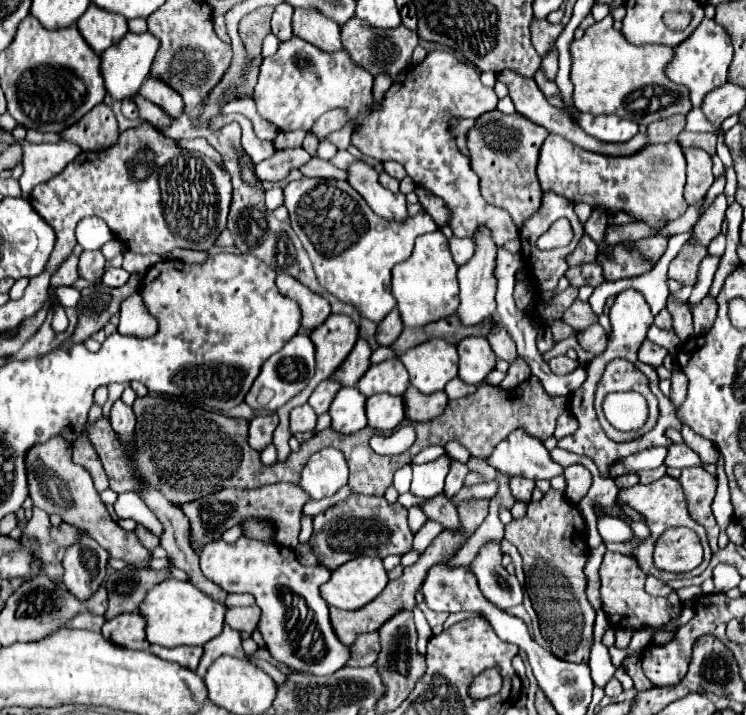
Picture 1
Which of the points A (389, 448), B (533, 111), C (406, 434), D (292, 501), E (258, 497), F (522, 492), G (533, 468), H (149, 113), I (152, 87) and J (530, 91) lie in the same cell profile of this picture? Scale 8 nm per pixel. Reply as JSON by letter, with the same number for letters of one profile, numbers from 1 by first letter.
{"A":1,"B":2,"C":1,"D":3,"E":3,"F":4,"G":5,"H":6,"I":7,"J":2}

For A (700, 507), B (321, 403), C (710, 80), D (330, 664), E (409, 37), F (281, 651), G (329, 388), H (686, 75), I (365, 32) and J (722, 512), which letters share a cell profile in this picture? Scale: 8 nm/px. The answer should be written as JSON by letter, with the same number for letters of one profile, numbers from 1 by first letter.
{"A":1,"B":2,"C":3,"D":4,"E":5,"F":4,"G":2,"H":3,"I":5,"J":6}

